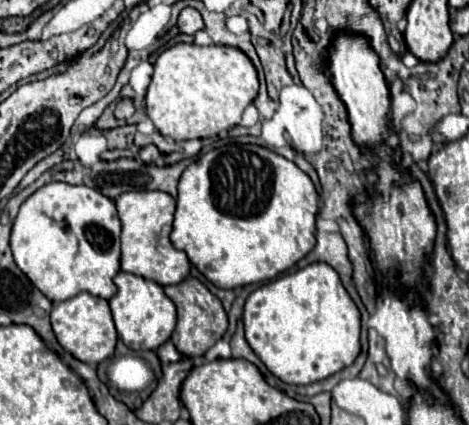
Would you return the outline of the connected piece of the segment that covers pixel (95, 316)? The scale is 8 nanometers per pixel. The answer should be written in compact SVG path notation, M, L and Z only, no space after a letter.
M80 292L78 296L64 300L54 306L52 314L52 330L64 350L68 350L74 358L86 362L86 364L98 364L114 354L114 346L118 340L118 332L110 314L108 300L96 298L88 292Z

